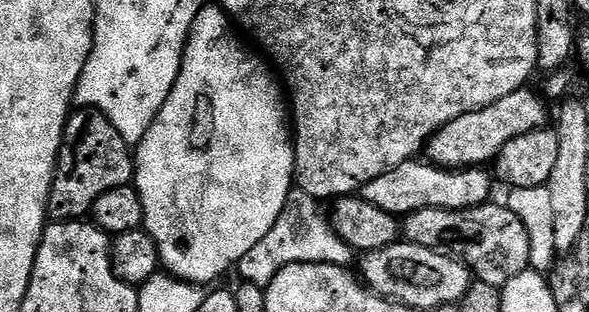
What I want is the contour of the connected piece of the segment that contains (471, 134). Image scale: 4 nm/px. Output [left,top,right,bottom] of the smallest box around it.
[424,90,547,171]

